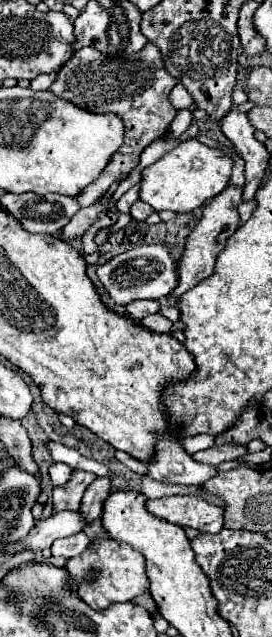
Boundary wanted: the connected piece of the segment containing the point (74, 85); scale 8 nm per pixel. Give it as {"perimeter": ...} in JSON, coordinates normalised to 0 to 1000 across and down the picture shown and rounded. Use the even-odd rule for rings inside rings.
{"perimeter":[[[540,68],[533,77],[496,86],[452,86],[452,89],[393,89],[335,74],[305,74],[268,86],[261,96],[246,96],[217,108],[210,124],[188,133],[188,143],[210,152],[335,177],[364,177],[364,181],[415,177],[445,184],[460,196],[445,234],[408,246],[408,253],[371,268],[371,275],[283,306],[298,325],[335,322],[357,312],[357,306],[379,306],[408,294],[415,284],[460,281],[474,268],[511,256],[518,237],[548,224],[592,218],[614,209],[651,177],[621,162],[621,146],[651,130],[658,127],[614,115],[592,83],[563,68]]]}

